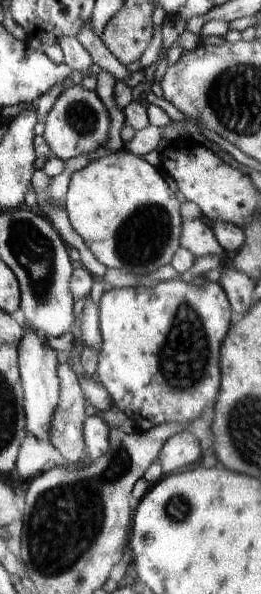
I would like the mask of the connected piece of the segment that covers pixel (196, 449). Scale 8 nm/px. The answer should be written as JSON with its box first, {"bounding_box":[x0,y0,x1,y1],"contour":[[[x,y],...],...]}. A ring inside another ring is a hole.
{"bounding_box":[158,430,204,475],"contour":[[[187,430],[174,434],[161,447],[158,463],[166,475],[177,472],[183,466],[191,466],[204,455],[198,438]]]}

